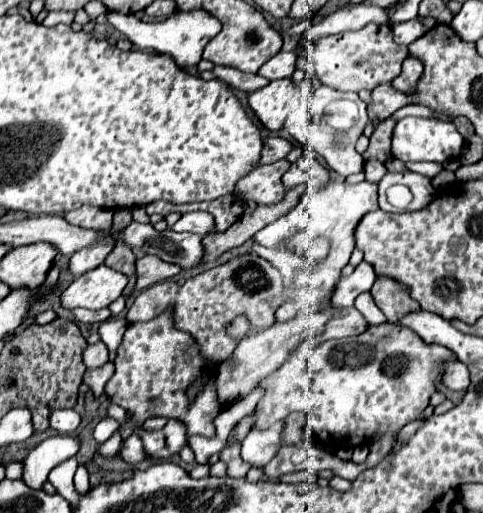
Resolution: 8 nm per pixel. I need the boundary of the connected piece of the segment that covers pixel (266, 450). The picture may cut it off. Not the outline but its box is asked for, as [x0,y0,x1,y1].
[242,422,286,468]

